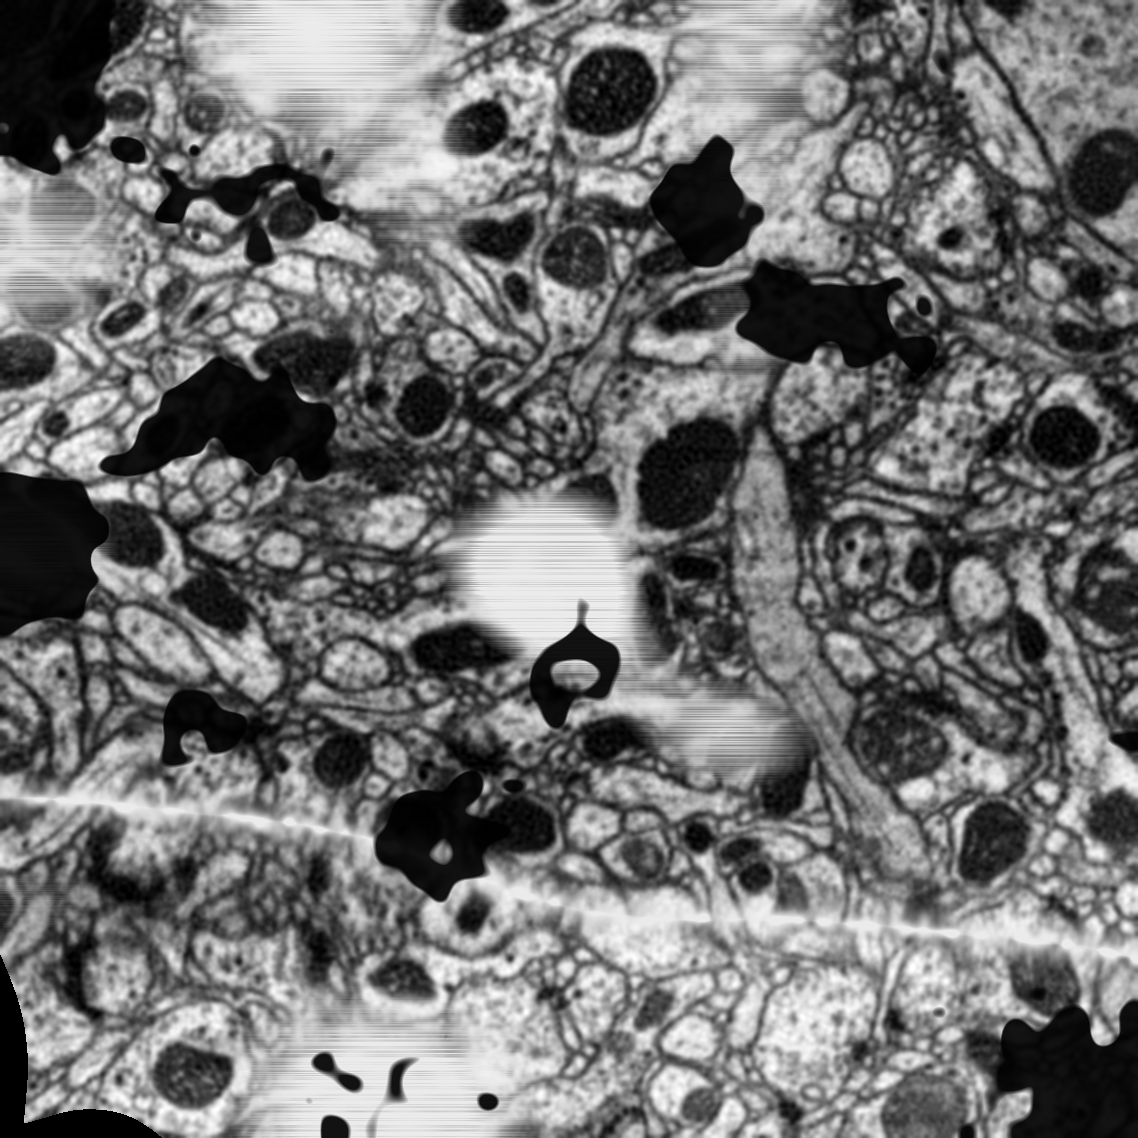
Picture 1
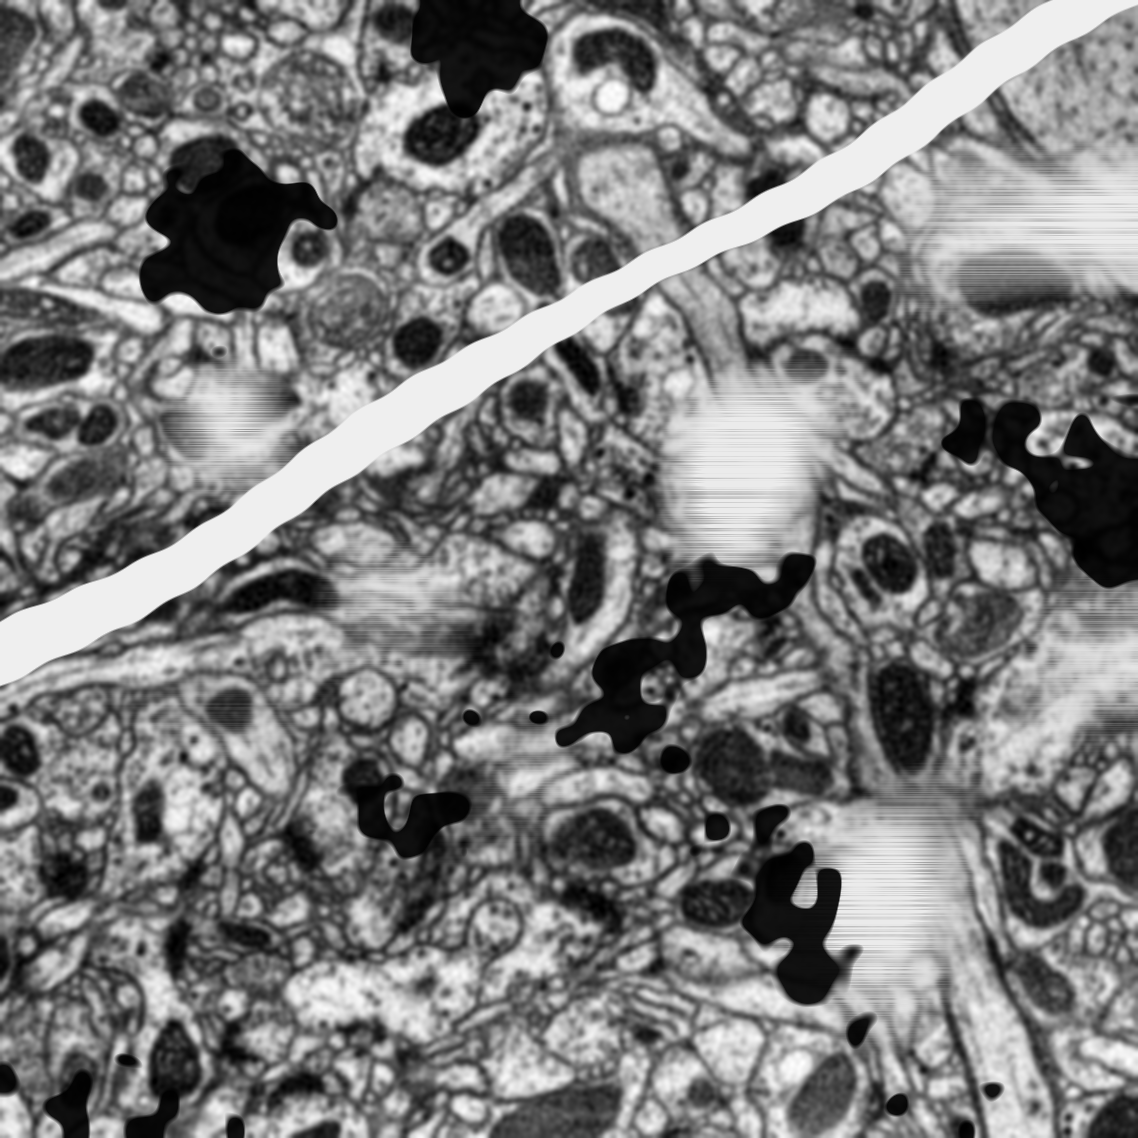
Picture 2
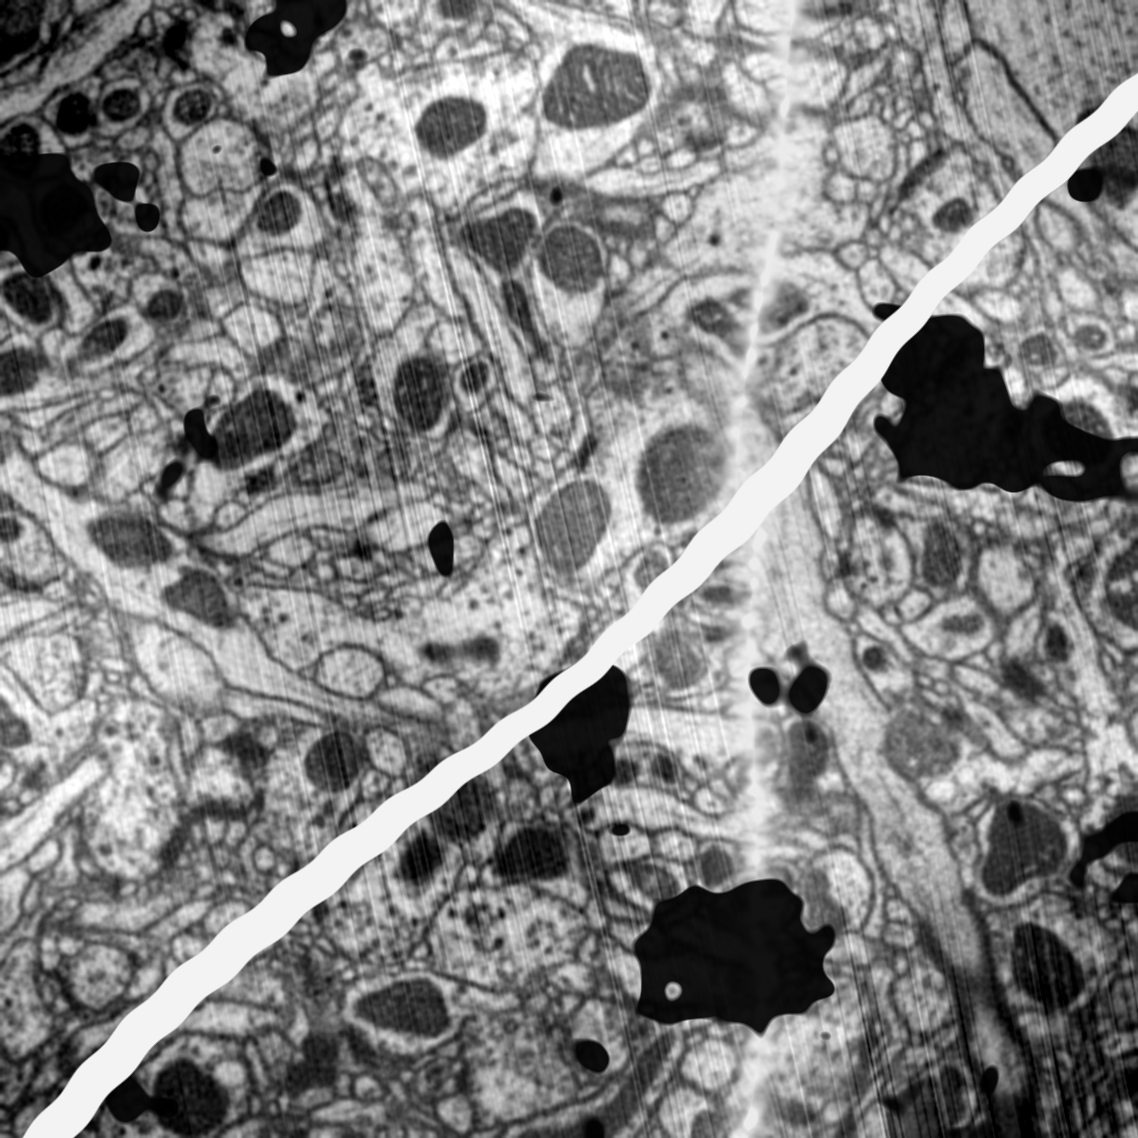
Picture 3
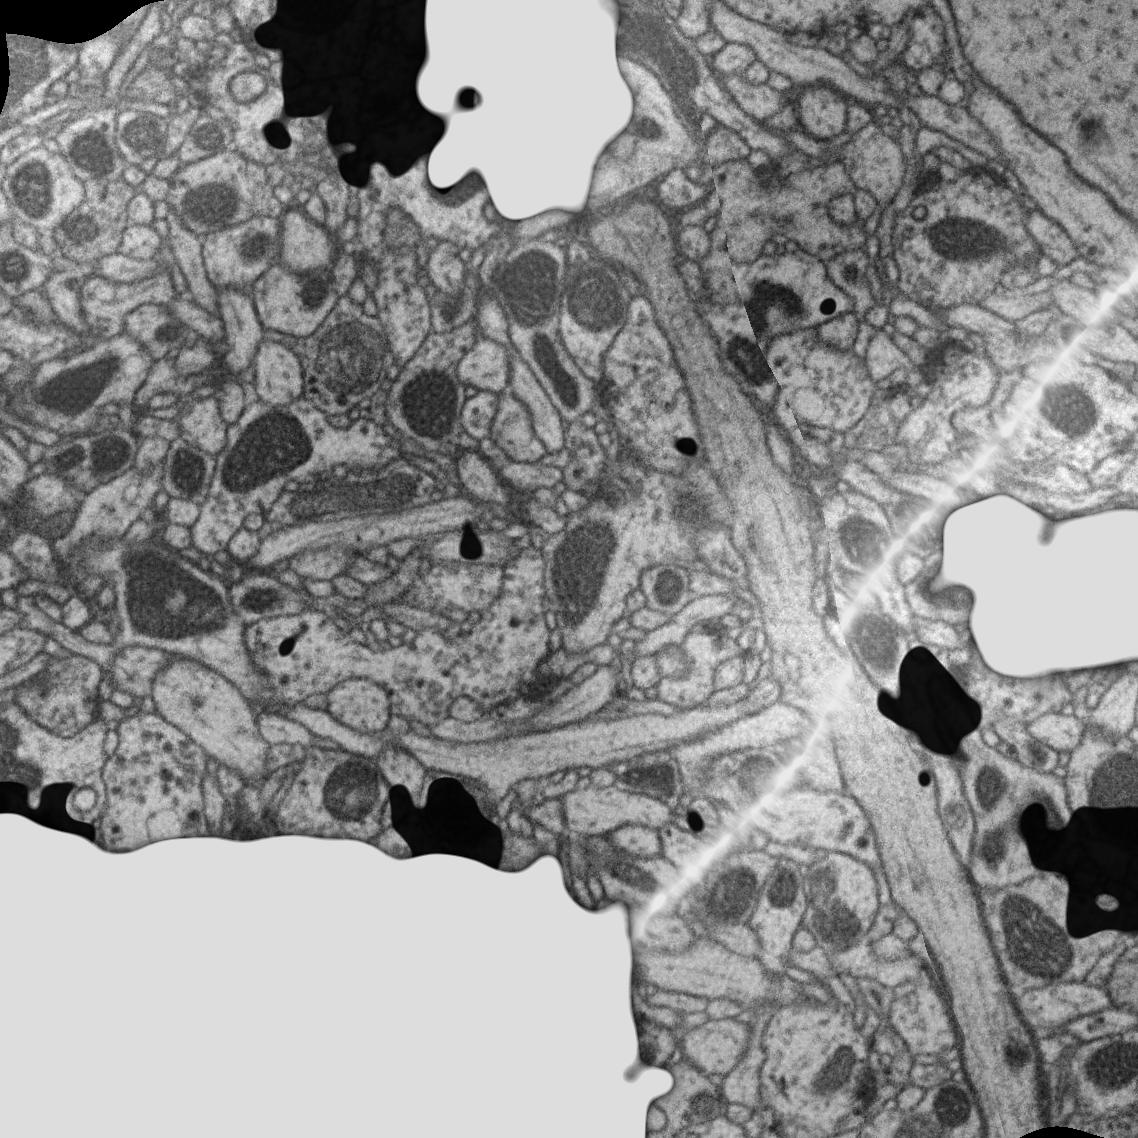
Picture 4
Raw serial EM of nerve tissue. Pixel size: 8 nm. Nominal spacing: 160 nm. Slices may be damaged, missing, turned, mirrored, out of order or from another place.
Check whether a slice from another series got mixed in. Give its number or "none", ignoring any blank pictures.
none

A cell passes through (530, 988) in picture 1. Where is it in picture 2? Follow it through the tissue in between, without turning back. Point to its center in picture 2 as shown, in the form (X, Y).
(520, 1069)

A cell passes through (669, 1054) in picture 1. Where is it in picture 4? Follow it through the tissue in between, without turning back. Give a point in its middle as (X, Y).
(718, 1046)

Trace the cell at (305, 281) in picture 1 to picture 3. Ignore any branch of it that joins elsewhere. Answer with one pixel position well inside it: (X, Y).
(286, 276)

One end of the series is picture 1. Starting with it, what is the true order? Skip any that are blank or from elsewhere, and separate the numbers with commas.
1, 3, 4, 2

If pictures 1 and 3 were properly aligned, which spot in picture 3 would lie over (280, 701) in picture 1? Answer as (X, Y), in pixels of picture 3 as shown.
(275, 702)

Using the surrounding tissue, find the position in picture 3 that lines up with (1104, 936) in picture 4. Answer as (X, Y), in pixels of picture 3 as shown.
(1112, 959)

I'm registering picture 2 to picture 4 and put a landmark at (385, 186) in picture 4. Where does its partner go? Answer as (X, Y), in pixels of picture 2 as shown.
(378, 146)

